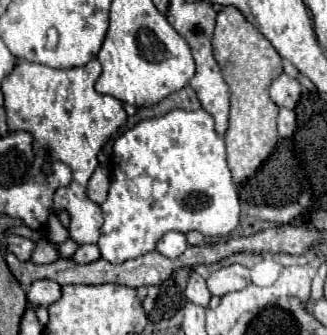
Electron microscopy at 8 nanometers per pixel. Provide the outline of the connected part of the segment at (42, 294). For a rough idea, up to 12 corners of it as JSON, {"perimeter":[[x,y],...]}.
{"perimeter":[[35,281],[27,301],[33,307],[49,307],[59,299],[57,283]]}

